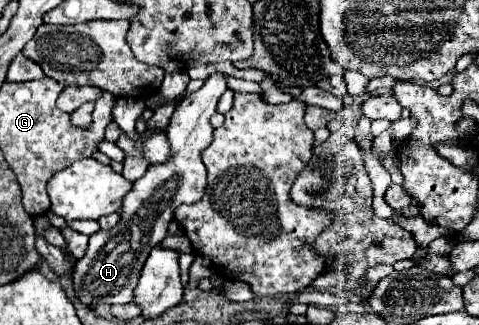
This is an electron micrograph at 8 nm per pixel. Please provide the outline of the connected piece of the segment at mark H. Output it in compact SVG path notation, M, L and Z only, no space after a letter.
M225 72L211 74L197 92L177 104L167 128L173 158L163 166L149 166L145 176L133 182L133 188L129 190L129 194L125 194L119 224L107 232L99 230L89 238L87 254L77 262L77 268L73 272L73 288L83 304L97 306L131 302L139 272L151 248L155 248L165 238L163 222L171 222L173 210L179 204L193 204L201 200L207 182L201 152L211 142L213 128L209 124L209 118L217 112L217 100L227 90L227 78L229 76Z

